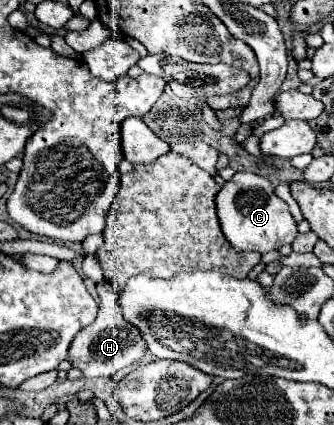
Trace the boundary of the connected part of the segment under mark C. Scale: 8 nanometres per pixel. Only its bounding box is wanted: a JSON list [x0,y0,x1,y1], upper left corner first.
[215,173,297,251]

